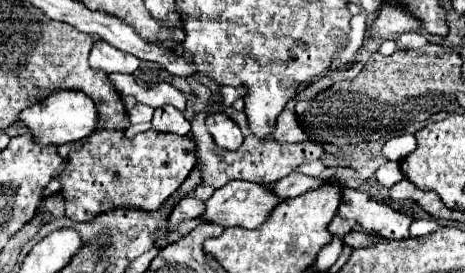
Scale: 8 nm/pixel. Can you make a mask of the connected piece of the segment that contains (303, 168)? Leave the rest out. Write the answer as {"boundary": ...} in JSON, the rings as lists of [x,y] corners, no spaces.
{"boundary":[[[316,159],[316,161],[310,161],[310,163],[300,165],[296,171],[306,173],[306,175],[312,175],[312,177],[318,177],[318,175],[320,175],[324,169],[326,169],[326,167],[324,167],[324,163],[322,163],[320,159]]]}

